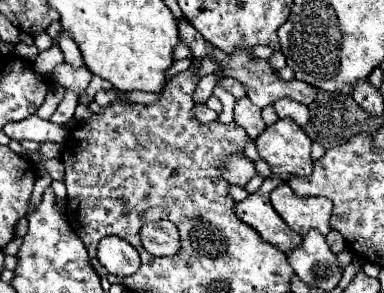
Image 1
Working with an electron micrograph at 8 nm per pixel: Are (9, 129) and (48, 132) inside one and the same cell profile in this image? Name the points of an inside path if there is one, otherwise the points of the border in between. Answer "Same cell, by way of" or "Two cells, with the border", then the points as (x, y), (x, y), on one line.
Same cell, by way of (29, 127)

